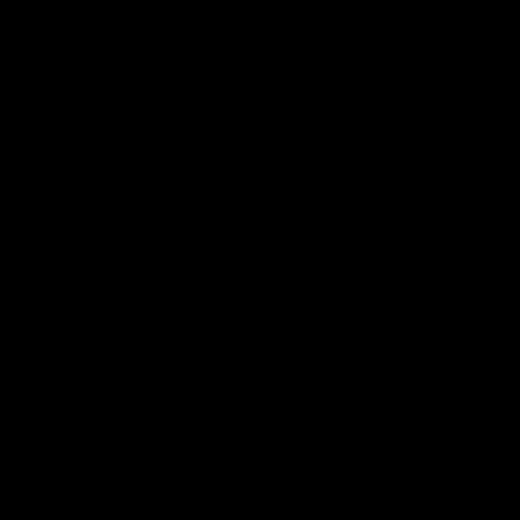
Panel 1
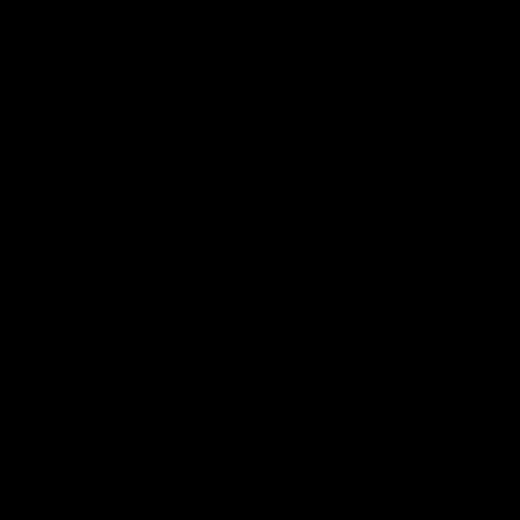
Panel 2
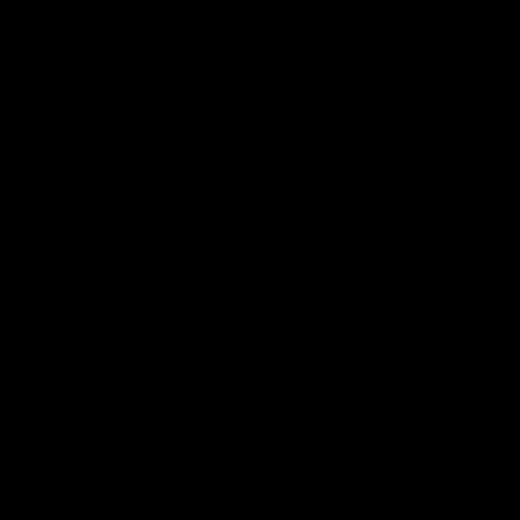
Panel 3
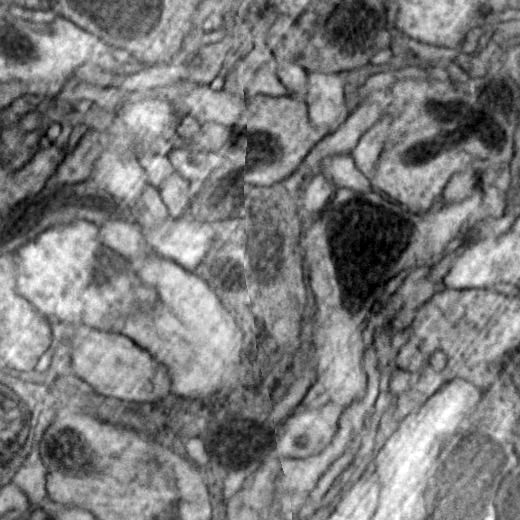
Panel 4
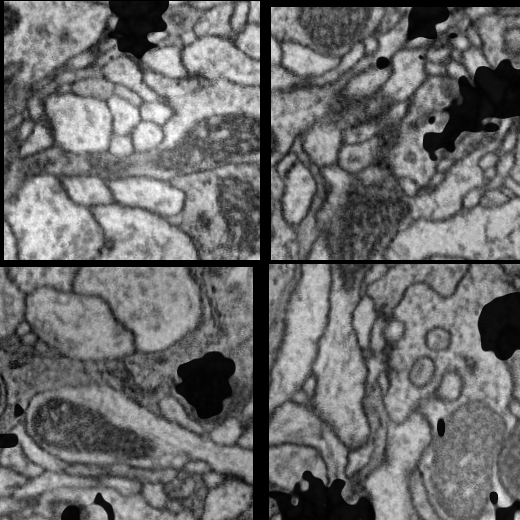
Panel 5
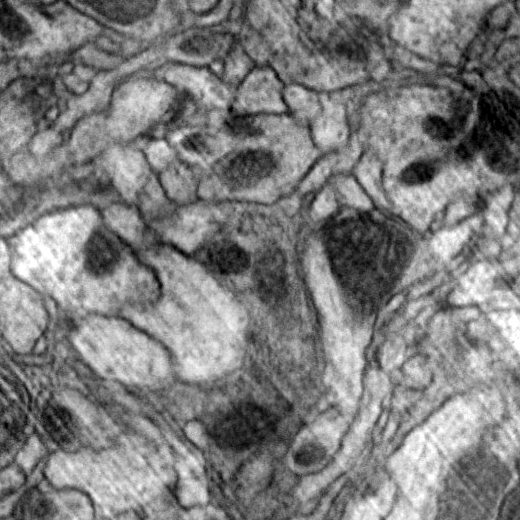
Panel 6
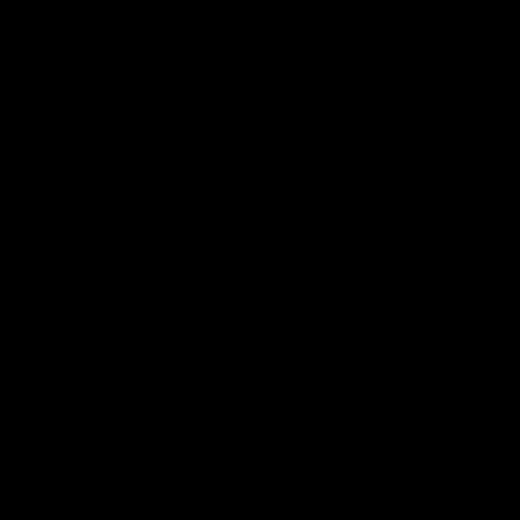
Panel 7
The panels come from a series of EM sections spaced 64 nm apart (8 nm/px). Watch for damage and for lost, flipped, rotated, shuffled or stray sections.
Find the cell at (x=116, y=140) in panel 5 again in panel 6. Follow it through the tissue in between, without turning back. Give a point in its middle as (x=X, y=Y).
(x=153, y=204)

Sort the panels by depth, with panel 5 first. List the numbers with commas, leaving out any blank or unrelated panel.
5, 4, 6

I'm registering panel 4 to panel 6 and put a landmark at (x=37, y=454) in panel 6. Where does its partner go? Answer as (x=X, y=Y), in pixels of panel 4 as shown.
(x=39, y=471)

